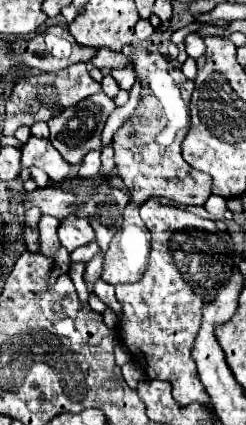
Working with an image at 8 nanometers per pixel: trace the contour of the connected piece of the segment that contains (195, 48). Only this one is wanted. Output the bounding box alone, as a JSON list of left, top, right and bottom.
[184,33,204,59]

